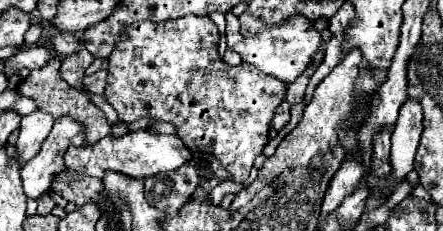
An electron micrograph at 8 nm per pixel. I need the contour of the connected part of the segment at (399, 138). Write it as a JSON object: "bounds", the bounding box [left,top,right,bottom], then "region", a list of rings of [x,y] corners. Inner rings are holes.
{"bounds":[387,98,423,180],"region":[[[407,98],[401,106],[399,118],[393,128],[393,146],[391,146],[391,166],[393,174],[387,178],[397,180],[405,178],[413,170],[413,158],[419,146],[419,138],[423,132],[423,110],[419,108],[419,100]]]}

